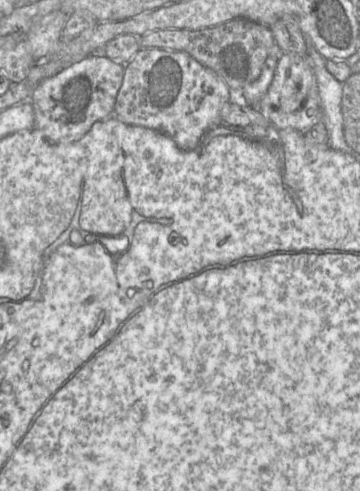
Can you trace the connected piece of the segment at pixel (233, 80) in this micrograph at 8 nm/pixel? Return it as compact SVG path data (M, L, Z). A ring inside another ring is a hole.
M235 18L220 25L200 30L155 30L138 37L141 48L158 48L189 54L214 71L229 88L243 88L260 75L267 56L277 49L269 27L245 18Z

